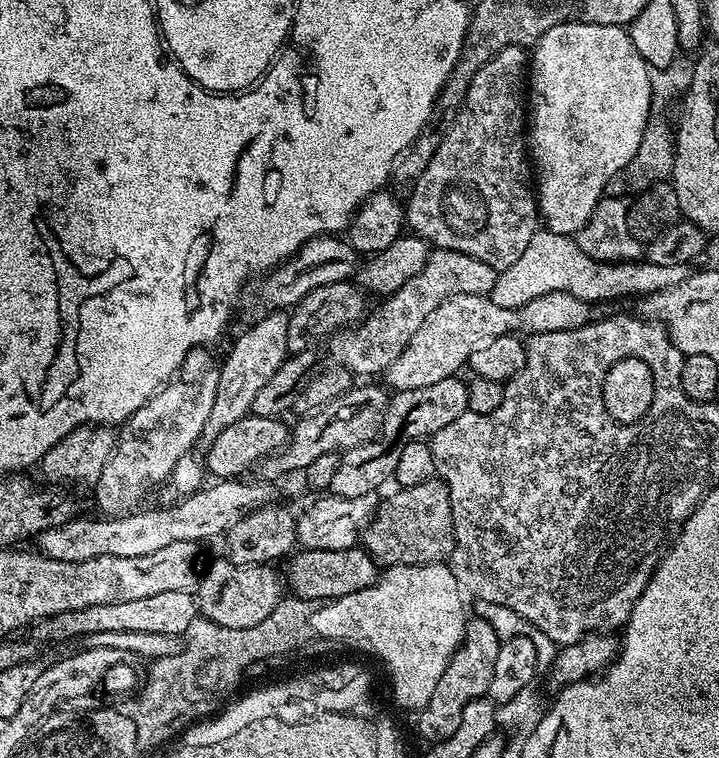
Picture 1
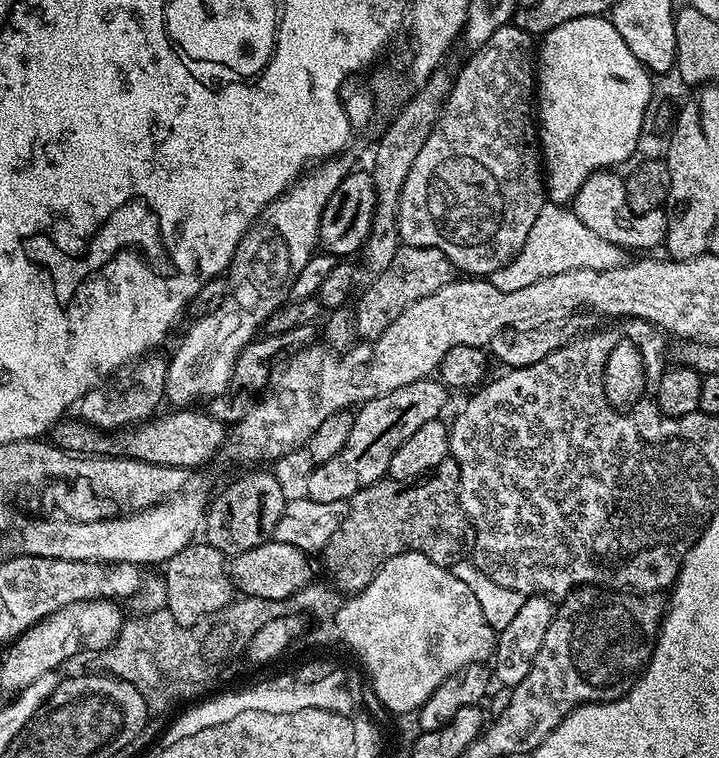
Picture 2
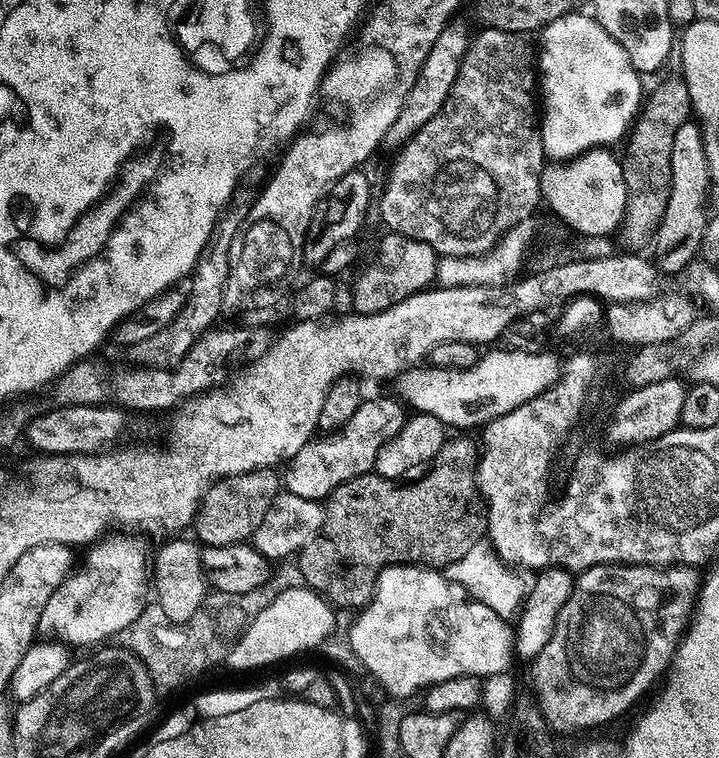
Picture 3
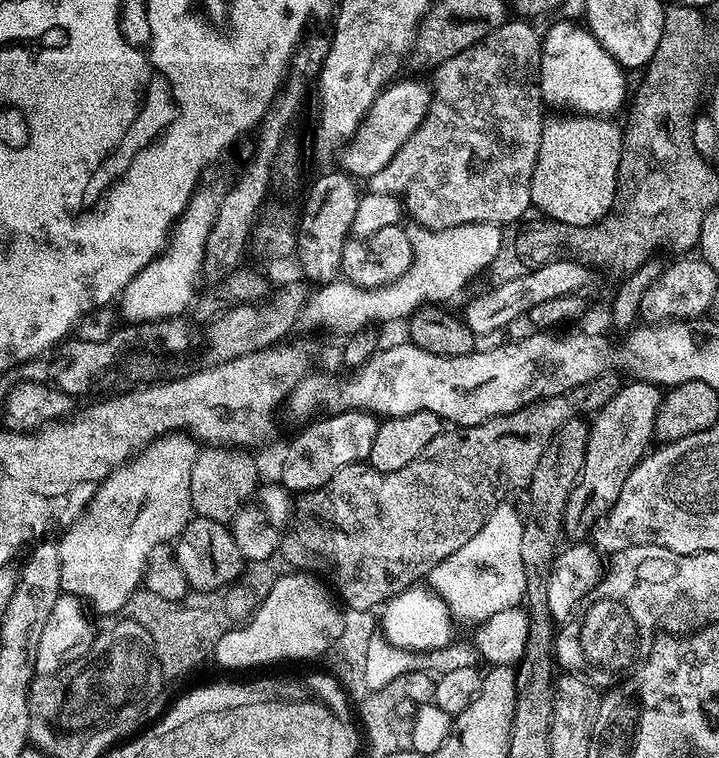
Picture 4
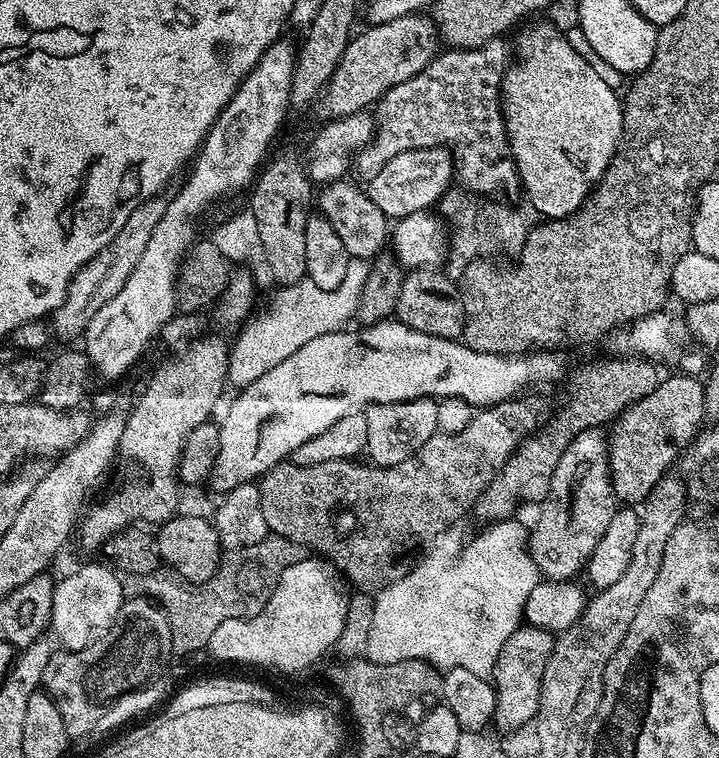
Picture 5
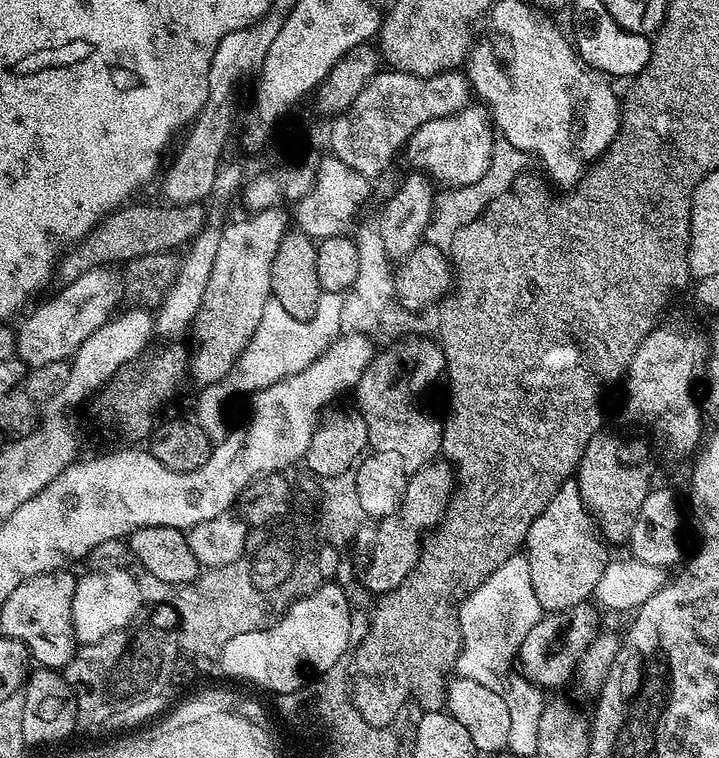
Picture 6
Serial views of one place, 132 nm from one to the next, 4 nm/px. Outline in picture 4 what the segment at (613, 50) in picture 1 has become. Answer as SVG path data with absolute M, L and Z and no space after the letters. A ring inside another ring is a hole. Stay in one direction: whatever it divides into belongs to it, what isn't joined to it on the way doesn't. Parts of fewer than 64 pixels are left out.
M556 24L542 36L540 95L549 105L566 104L567 109L589 116L616 114L625 107L630 88L624 85L625 69L601 46L587 27Z

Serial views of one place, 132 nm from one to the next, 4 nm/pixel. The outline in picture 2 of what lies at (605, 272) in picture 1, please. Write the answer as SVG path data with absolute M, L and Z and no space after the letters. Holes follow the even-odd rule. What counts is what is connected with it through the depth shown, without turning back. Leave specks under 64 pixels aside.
M546 202L539 211L538 218L534 220L519 254L506 266L492 272L488 279L498 290L513 293L557 274L580 269L598 272L618 269L629 263L629 260L629 253L625 249L614 246L612 242L606 242L604 238L595 234L594 230L587 229L572 209Z

